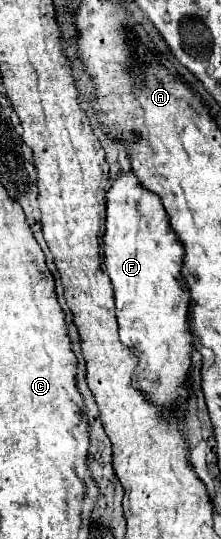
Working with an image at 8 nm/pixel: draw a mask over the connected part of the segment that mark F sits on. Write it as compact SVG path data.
M129 169L129 171L119 171L119 177L113 181L111 189L107 191L107 219L105 219L105 235L103 235L103 255L105 255L105 269L107 269L107 275L113 283L113 289L115 289L115 305L117 305L117 323L119 323L119 339L123 345L131 347L133 353L139 357L139 367L135 371L137 375L137 387L149 397L149 401L155 401L155 405L159 405L161 409L169 409L169 407L177 407L179 405L179 399L181 397L187 397L187 387L183 385L187 381L187 373L189 373L189 367L191 367L191 351L193 351L193 339L191 339L191 333L189 333L189 321L187 321L187 315L189 315L189 289L181 277L181 267L183 267L183 245L179 241L179 237L175 235L175 231L171 229L169 225L169 217L163 209L163 203L161 203L161 197L151 193L149 189L145 189L139 179L135 177L135 173Z

